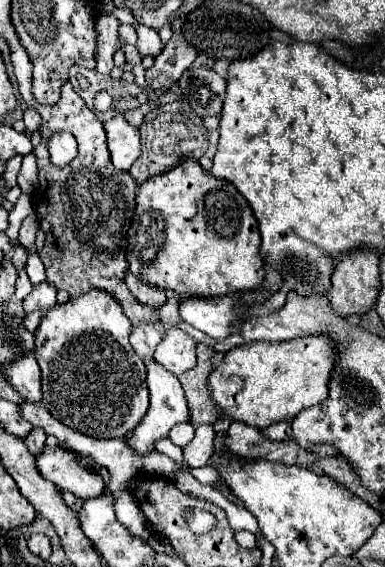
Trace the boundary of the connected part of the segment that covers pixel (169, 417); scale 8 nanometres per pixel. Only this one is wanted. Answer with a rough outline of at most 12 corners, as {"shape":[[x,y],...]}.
{"shape":[[144,360],[150,408],[126,444],[154,452],[170,428],[188,420],[178,376]]}

